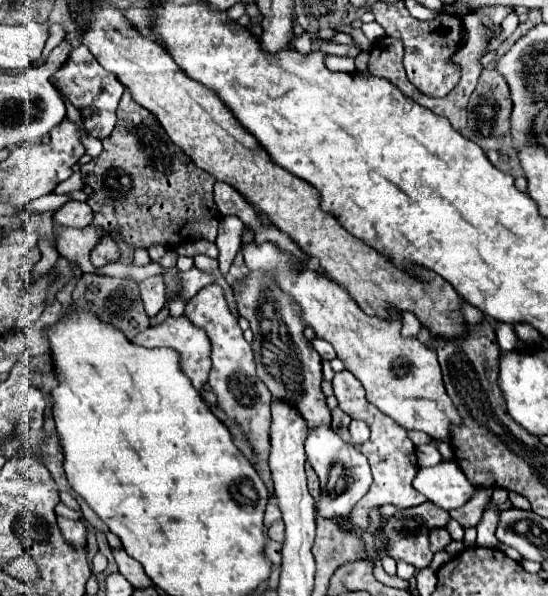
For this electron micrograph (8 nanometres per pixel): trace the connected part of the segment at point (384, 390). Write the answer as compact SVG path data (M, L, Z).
M270 242L246 244L242 246L242 254L250 270L268 270L276 274L280 288L300 304L304 322L316 330L318 338L334 346L348 372L362 382L370 404L392 416L406 430L422 430L434 440L450 442L450 428L460 426L462 418L446 394L436 352L416 338L402 338L402 318L398 314L394 314L392 320L364 314L342 286L310 268L296 272L294 258L280 252Z

